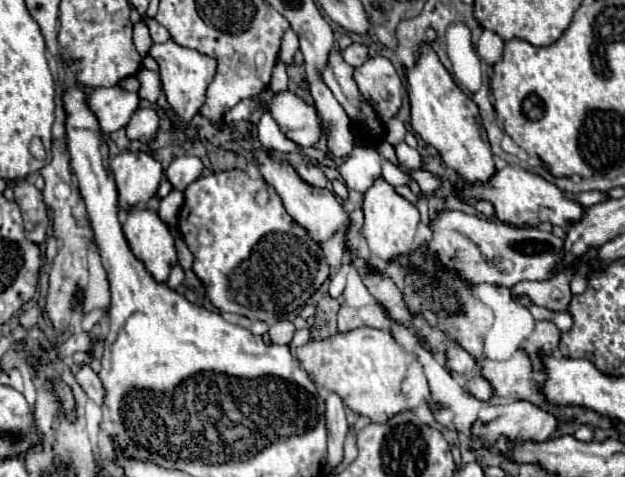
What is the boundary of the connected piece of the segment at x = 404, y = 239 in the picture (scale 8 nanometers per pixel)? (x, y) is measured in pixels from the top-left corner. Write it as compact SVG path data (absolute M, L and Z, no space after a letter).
M376 180L376 184L364 194L364 206L362 206L366 218L364 218L364 238L370 246L370 252L384 260L398 260L404 254L410 254L412 250L412 240L414 240L414 232L416 226L420 222L420 214L414 208L414 204L410 204L406 198L402 198L400 194L394 192L394 188L384 180Z

